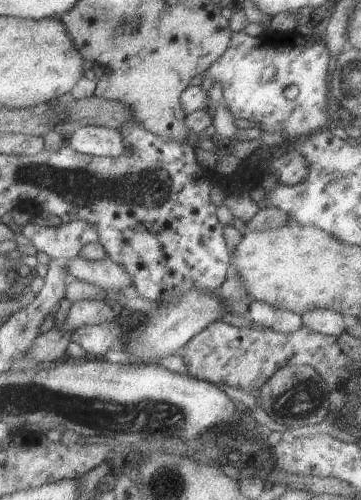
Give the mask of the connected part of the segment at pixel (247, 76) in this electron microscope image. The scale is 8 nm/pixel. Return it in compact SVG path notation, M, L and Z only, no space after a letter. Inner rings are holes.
M239 31L231 33L226 51L208 66L203 75L208 77L212 84L220 83L224 103L235 118L252 121L258 125L261 132L278 133L282 139L296 140L303 139L310 133L329 129L326 76L331 60L332 57L322 38L314 41L311 37L303 37L296 31L289 32L287 36L265 31L252 37ZM288 85L294 85L298 89L298 94L294 99L286 99L282 94L282 89Z

